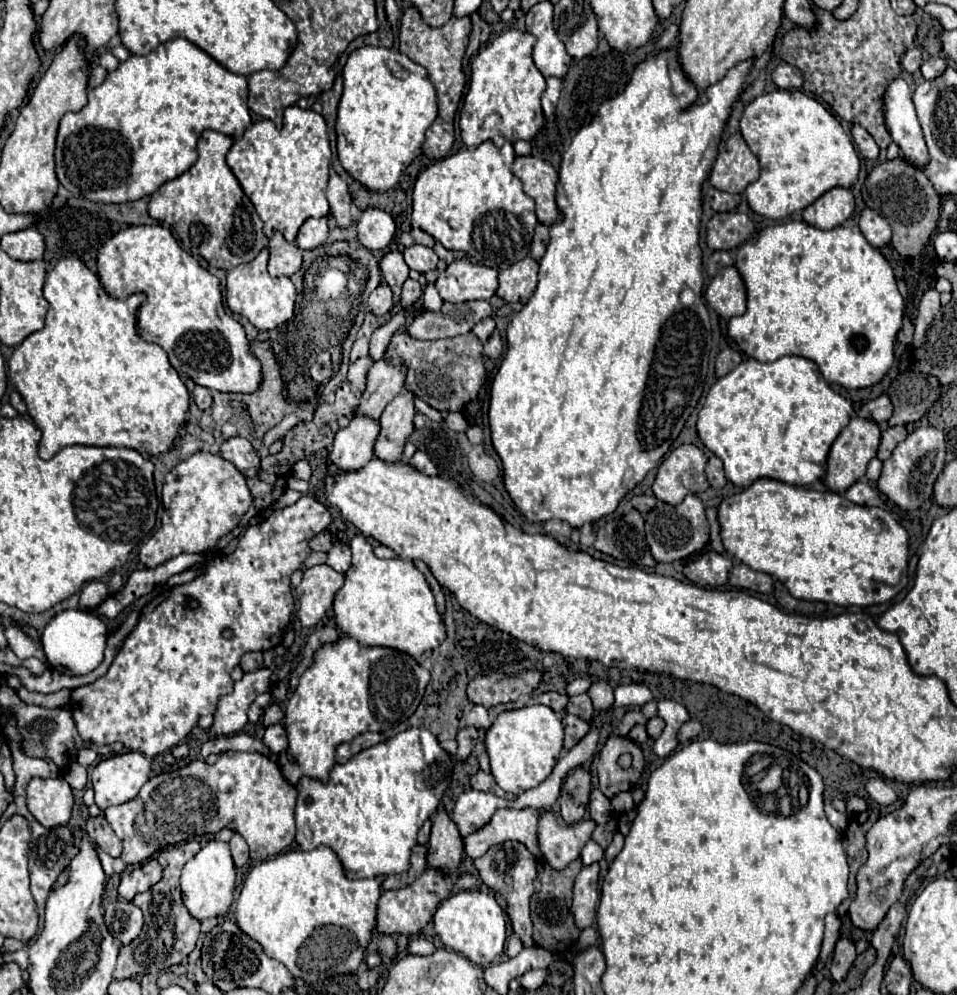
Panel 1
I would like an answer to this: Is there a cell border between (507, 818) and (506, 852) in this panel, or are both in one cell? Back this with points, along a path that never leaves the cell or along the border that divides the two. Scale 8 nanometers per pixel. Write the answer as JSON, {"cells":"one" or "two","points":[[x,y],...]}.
{"cells":"two","points":[[475,860],[479,857],[482,857],[493,845],[498,845],[504,843],[505,841],[514,841],[522,843],[536,857],[537,861]]}

